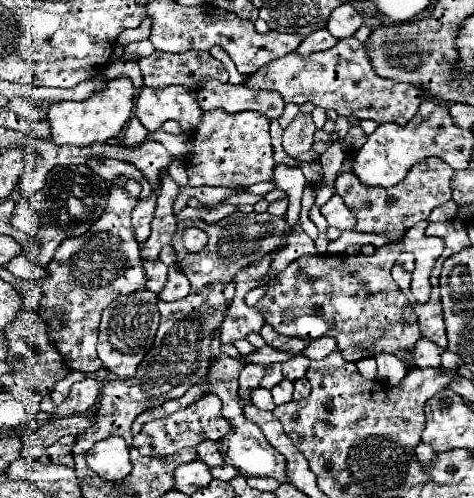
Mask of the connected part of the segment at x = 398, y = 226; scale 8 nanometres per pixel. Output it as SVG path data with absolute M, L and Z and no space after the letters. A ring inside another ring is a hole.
M430 156L418 162L408 172L408 176L392 188L370 190L368 186L362 186L362 182L358 182L358 178L354 178L352 172L342 172L338 174L336 180L336 194L342 196L348 210L356 216L356 226L354 226L356 232L370 232L370 234L380 234L380 236L390 236L394 240L400 240L406 234L406 230L410 230L414 224L422 220L428 220L430 212L436 206L452 198L452 188L450 188L452 174L454 170L446 166L446 162Z

